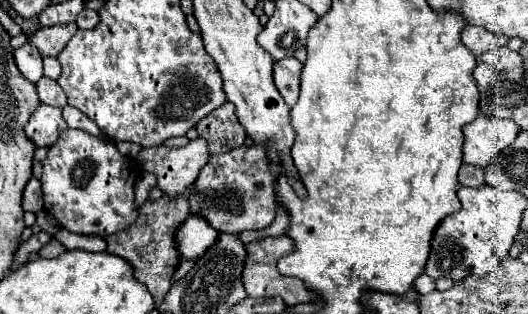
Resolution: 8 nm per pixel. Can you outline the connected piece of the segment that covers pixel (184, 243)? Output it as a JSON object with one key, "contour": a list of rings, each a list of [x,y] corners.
{"contour":[[[190,216],[176,230],[176,250],[180,254],[180,262],[198,260],[204,252],[218,240],[218,232],[206,224],[206,220],[198,220],[198,216]]]}

